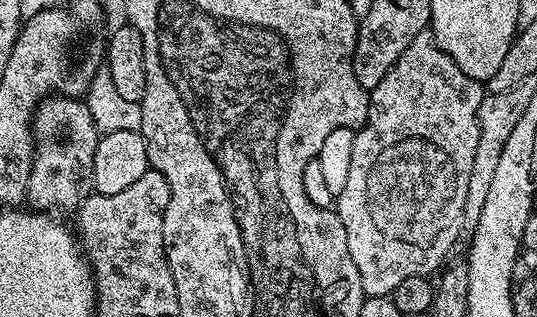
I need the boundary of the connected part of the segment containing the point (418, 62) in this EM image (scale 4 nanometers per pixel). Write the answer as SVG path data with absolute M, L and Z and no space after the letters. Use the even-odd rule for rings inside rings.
M428 31L417 35L414 43L402 51L394 67L386 71L386 79L370 90L368 122L355 130L354 156L350 159L346 187L342 187L334 201L335 212L340 214L342 227L346 227L346 247L350 247L350 259L354 259L354 267L358 267L365 297L387 297L394 291L394 287L398 287L398 283L402 283L402 279L428 277L432 272L435 274L445 264L444 256L451 251L452 244L461 240L462 211L466 207L466 191L470 187L470 170L474 168L474 150L478 147L478 107L485 92L485 86L470 79L470 75L466 75L466 71L462 71L462 67L458 67L458 63L454 63L454 59L450 59L442 47L438 47Z

